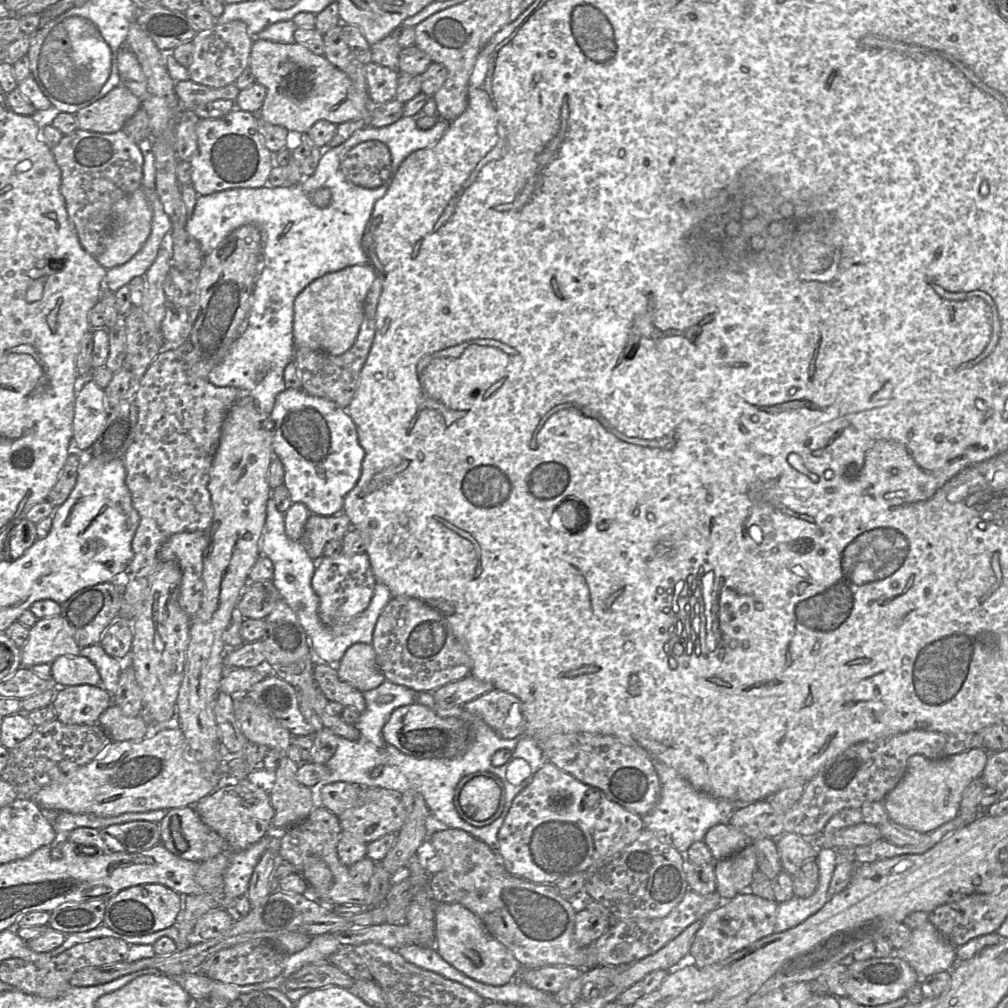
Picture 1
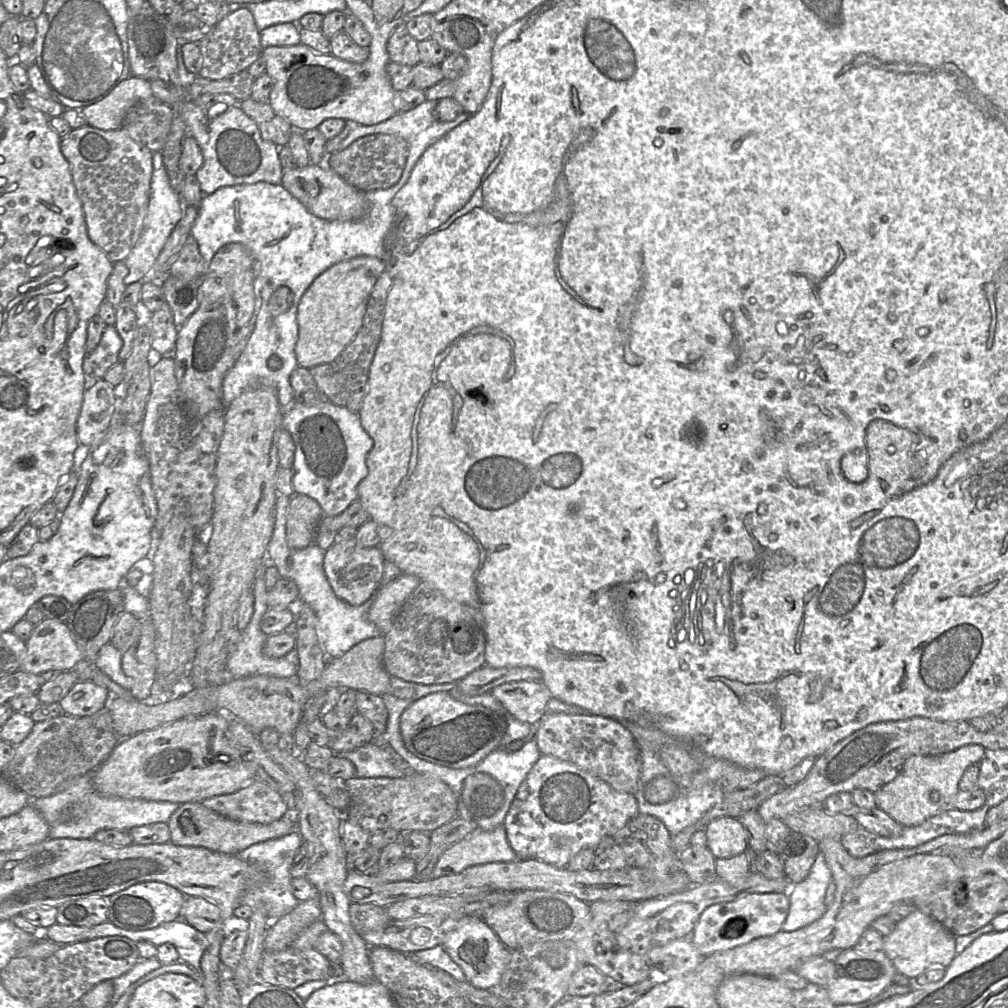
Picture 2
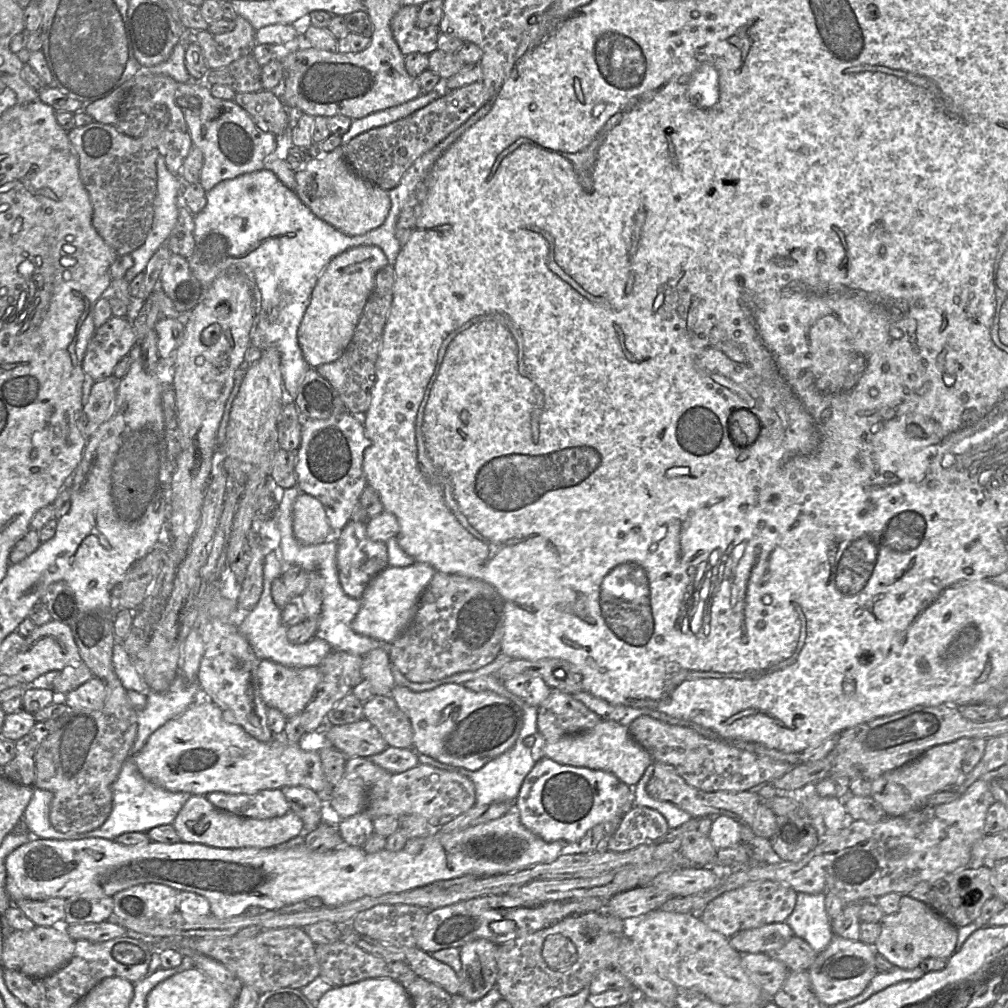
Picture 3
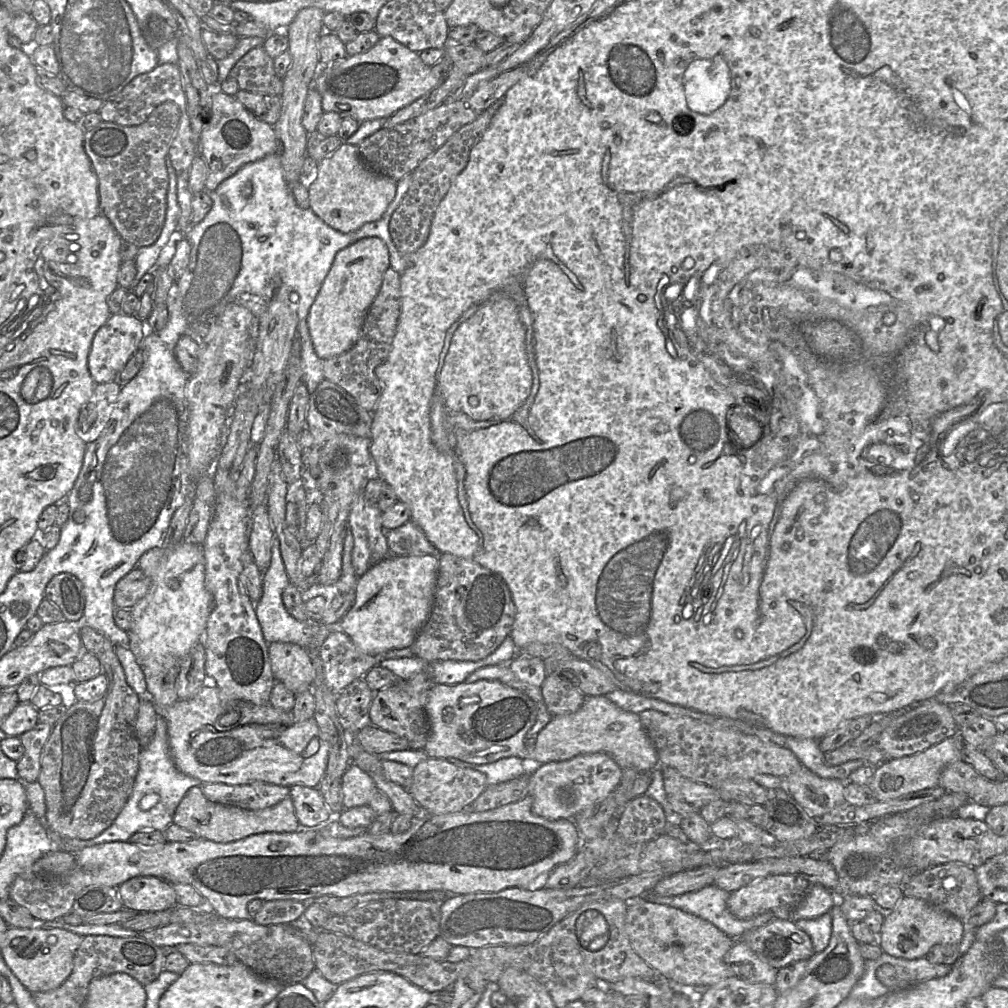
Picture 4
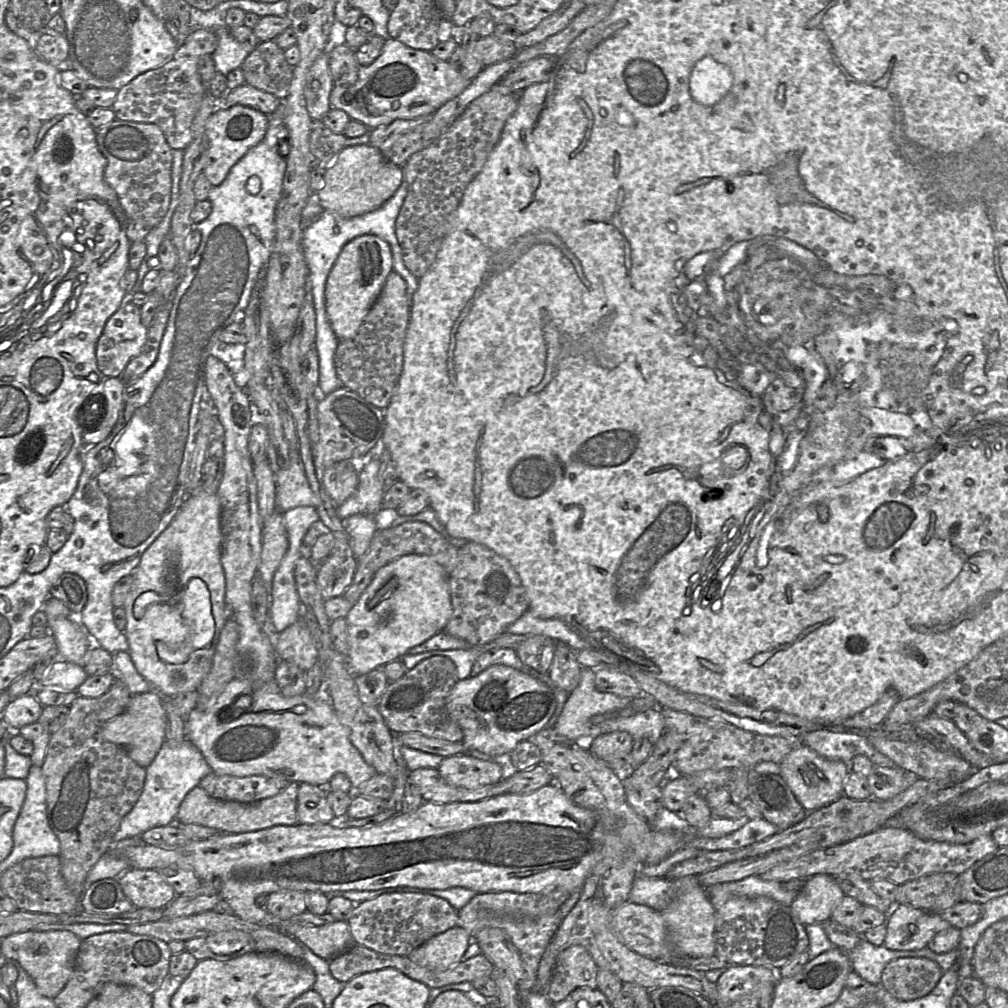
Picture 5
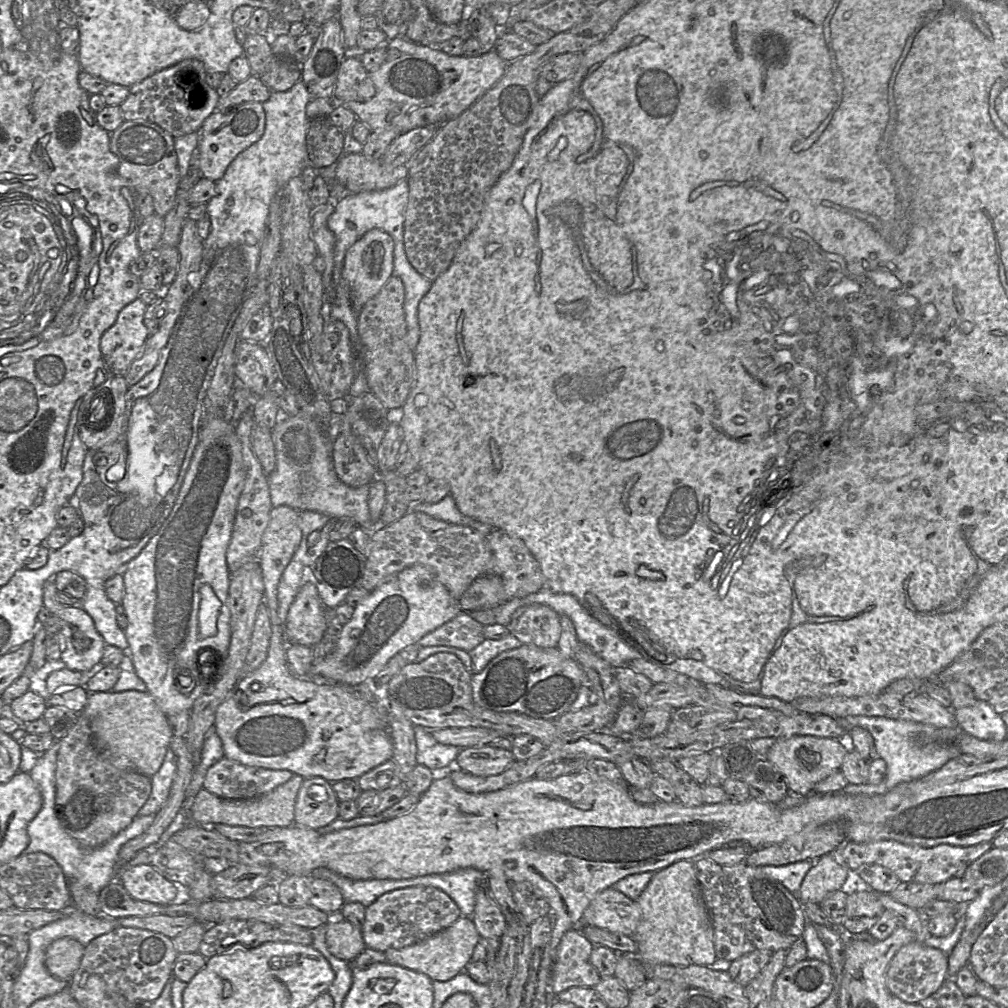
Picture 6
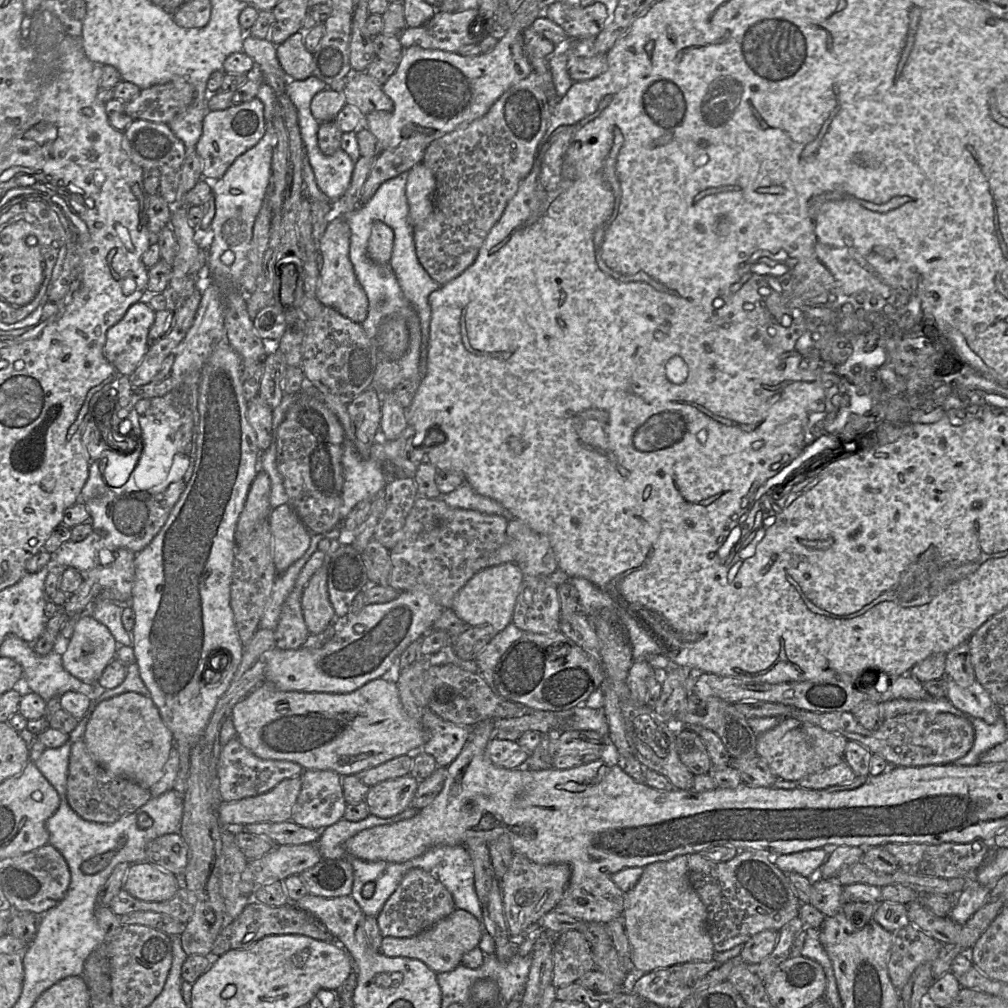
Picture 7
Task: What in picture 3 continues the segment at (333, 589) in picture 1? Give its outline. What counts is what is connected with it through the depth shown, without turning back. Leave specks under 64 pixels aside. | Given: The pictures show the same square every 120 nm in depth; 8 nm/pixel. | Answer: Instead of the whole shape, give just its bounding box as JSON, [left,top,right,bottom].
[331,520,388,599]

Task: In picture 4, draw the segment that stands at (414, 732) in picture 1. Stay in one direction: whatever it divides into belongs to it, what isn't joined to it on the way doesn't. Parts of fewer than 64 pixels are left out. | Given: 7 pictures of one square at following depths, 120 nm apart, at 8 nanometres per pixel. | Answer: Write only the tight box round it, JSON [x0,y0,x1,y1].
[424,680,537,765]

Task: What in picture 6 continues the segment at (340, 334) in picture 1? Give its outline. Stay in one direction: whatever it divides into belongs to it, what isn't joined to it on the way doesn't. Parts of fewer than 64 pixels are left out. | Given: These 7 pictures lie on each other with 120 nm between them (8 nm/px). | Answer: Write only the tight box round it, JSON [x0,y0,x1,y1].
[342,229,393,311]

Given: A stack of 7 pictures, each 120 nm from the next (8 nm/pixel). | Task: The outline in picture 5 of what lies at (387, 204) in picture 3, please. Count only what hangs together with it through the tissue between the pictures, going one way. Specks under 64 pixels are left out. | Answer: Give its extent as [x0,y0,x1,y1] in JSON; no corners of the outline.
[312,144,403,218]

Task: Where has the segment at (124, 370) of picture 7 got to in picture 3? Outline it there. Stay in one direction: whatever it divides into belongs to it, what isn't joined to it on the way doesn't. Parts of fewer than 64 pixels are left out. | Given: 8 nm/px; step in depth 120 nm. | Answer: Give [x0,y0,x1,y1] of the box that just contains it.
[82,316,137,381]

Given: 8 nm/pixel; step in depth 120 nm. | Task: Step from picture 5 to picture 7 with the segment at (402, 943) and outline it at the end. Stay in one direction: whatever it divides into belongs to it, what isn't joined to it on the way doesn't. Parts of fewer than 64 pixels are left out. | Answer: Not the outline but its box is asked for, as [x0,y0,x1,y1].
[376,868,455,938]

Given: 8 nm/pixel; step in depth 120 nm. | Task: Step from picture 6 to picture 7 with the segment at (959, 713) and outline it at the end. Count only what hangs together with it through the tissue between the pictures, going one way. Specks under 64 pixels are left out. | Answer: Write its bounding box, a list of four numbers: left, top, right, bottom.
[944,677,1001,725]

